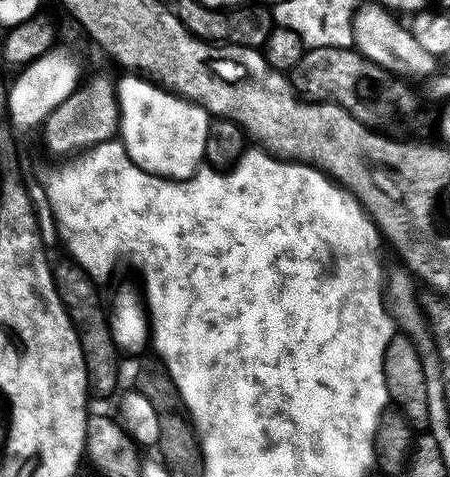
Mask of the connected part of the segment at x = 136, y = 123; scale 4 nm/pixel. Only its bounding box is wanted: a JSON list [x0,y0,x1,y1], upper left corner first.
[118,75,212,181]

